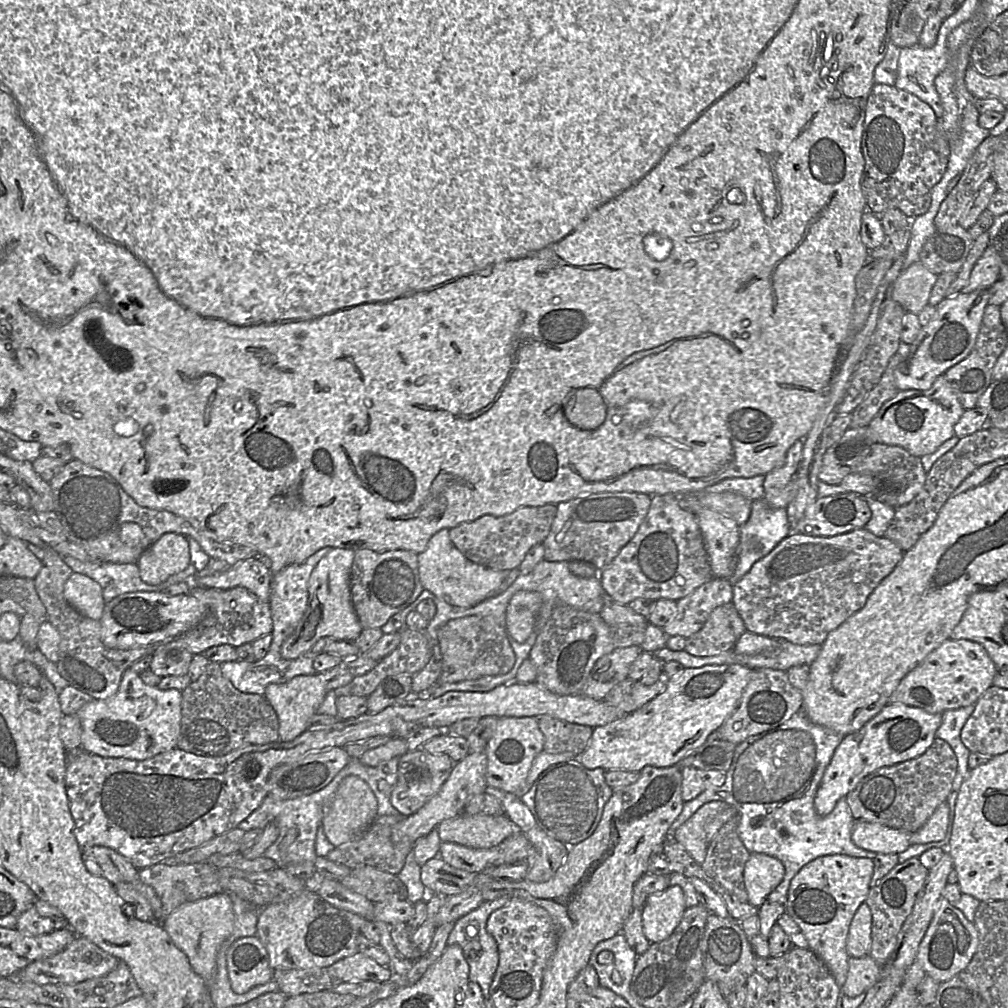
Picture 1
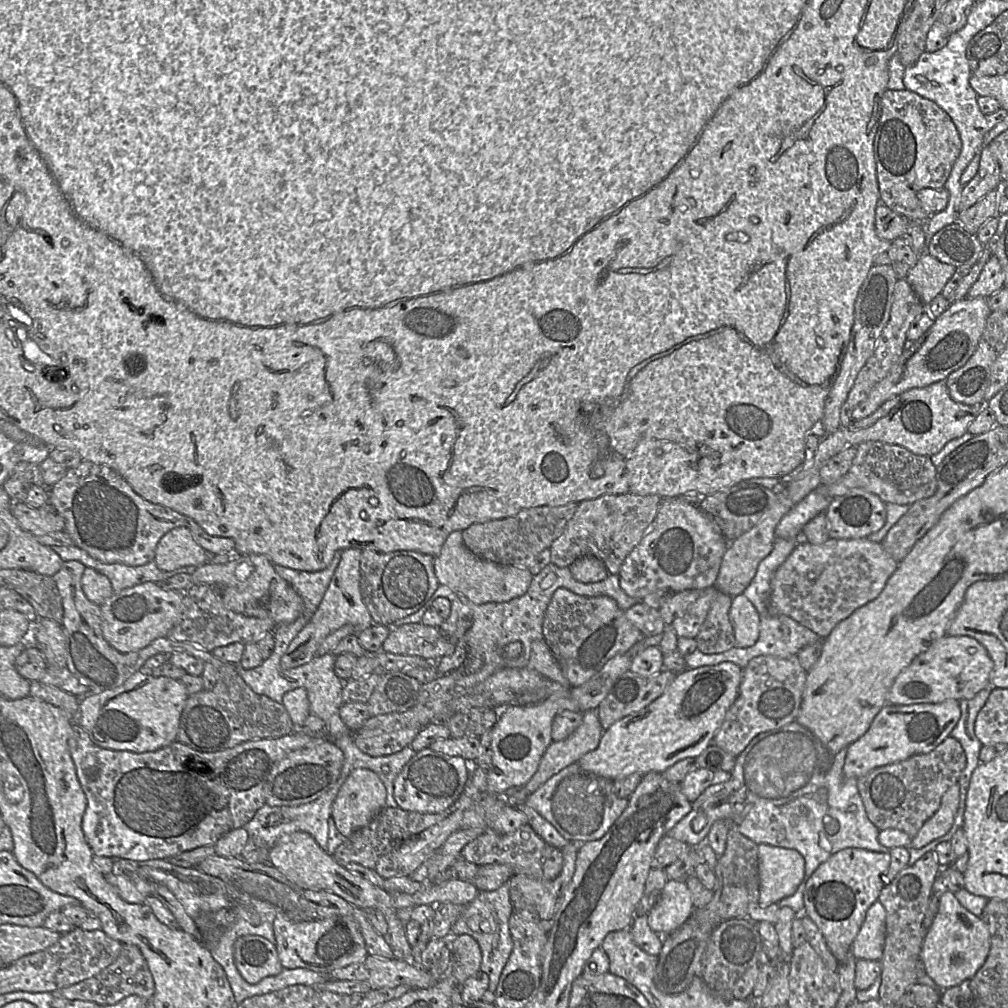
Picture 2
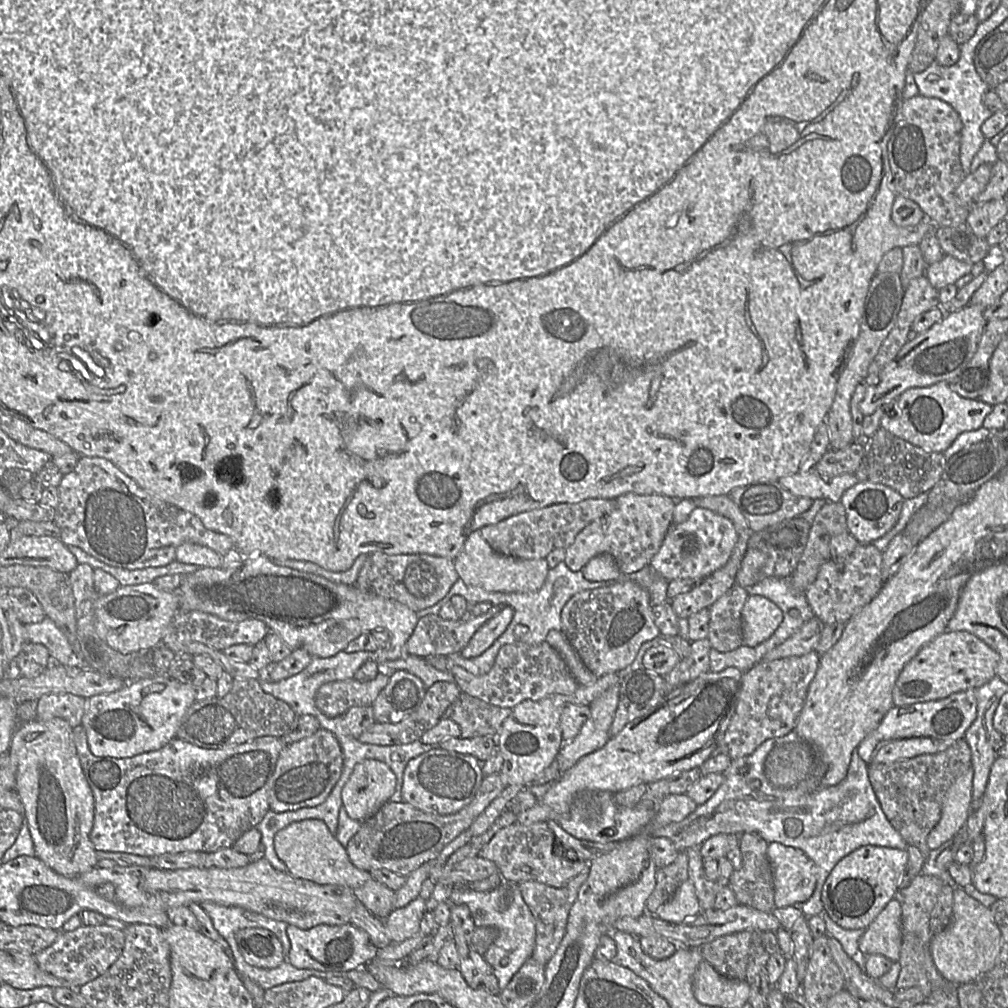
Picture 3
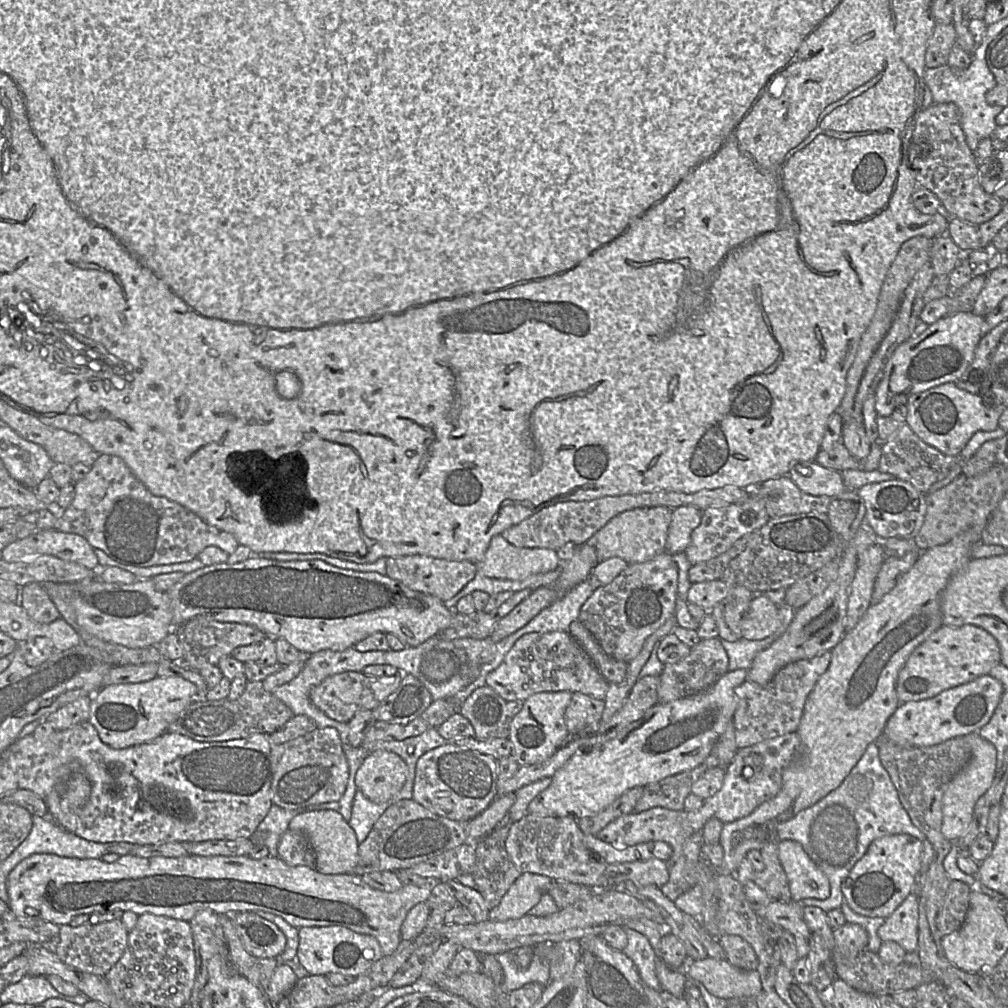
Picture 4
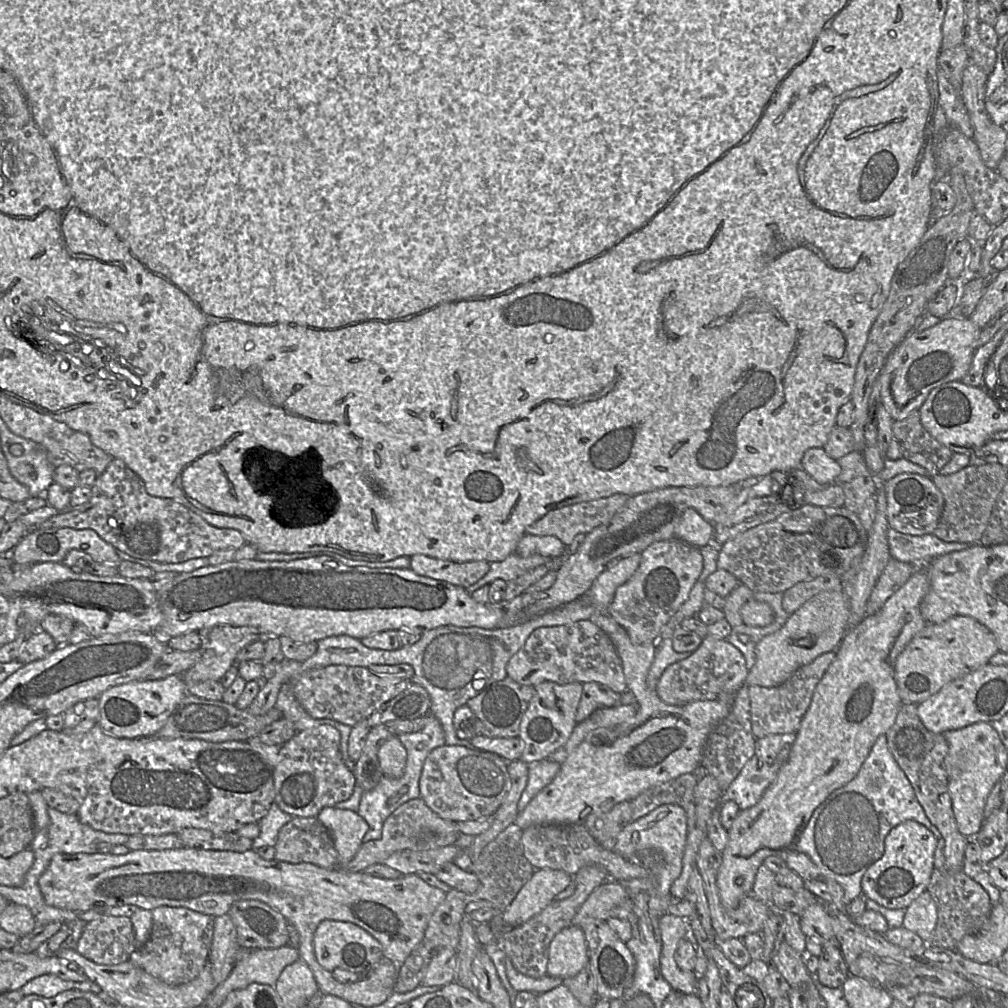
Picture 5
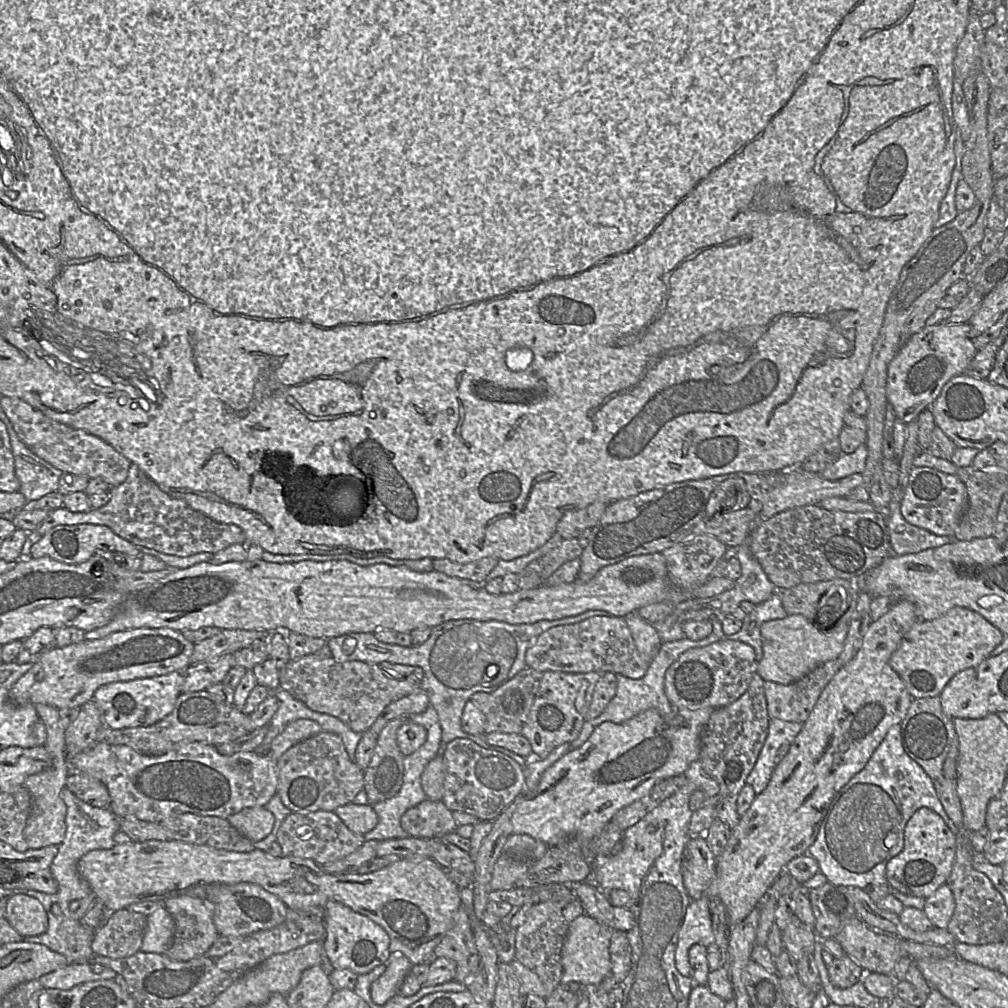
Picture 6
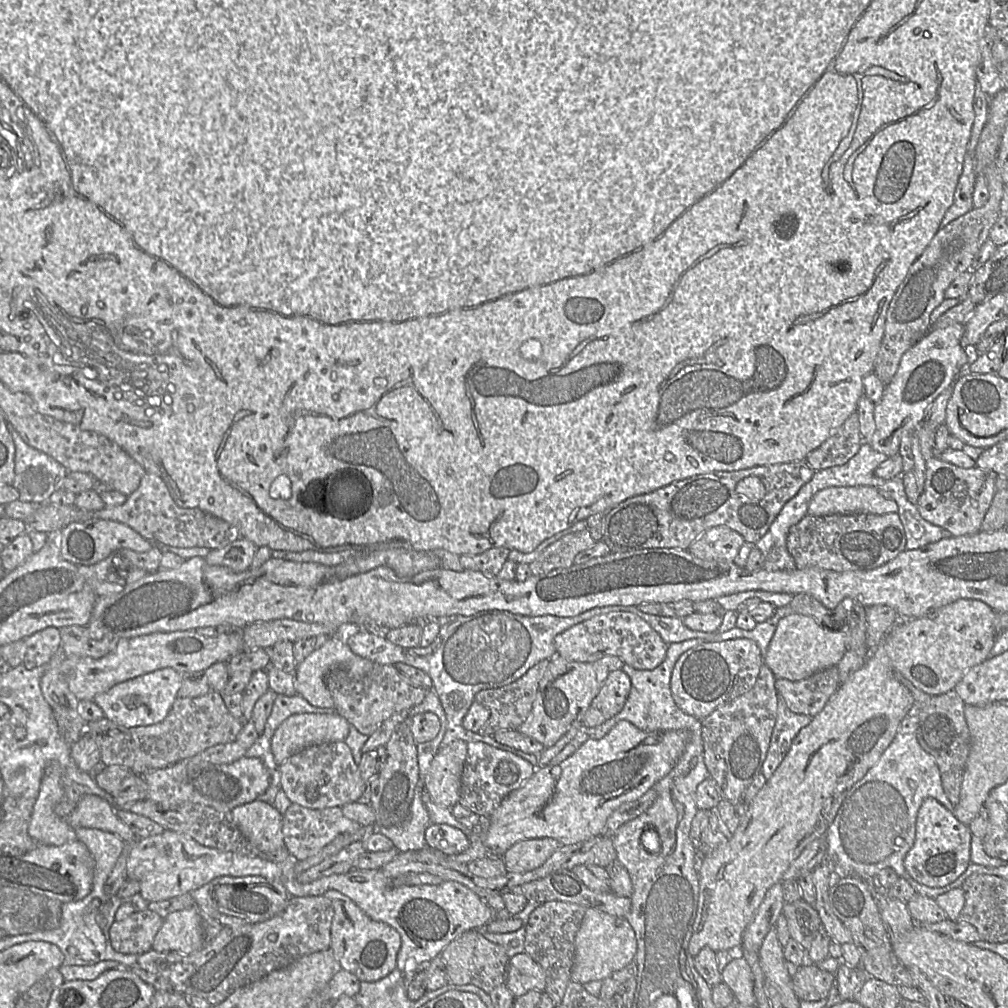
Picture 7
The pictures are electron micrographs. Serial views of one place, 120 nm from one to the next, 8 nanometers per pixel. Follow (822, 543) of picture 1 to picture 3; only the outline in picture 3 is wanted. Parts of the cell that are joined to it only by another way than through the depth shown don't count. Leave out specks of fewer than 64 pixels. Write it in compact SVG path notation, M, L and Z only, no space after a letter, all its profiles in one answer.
M859 544L844 561L830 558L819 569L815 581L805 591L806 600L824 626L846 622L870 603L882 589L883 553L874 544Z

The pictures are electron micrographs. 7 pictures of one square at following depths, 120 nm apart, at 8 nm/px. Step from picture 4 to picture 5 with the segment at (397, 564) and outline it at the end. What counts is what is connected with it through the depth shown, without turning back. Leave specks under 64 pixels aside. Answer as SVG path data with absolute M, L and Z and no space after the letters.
M417 554L410 557L409 568L418 575L466 589L488 573L490 563L487 561L453 562Z

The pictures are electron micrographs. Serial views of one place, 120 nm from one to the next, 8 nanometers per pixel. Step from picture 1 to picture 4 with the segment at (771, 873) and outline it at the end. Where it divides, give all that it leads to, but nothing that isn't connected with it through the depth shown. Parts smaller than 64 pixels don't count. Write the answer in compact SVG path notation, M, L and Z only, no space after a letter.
M791 840L779 841L778 859L787 875L791 901L806 898L827 899L830 883L826 875L815 865L801 844Z

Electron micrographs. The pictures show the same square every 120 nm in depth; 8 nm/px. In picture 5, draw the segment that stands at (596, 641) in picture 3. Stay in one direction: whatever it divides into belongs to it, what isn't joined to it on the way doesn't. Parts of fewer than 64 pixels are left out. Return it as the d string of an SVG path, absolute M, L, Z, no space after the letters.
M677 538L655 542L641 553L641 561L637 570L628 581L616 589L613 601L605 613L627 631L633 643L651 643L659 636L663 626L687 600L702 569L703 557L698 547L689 545Z

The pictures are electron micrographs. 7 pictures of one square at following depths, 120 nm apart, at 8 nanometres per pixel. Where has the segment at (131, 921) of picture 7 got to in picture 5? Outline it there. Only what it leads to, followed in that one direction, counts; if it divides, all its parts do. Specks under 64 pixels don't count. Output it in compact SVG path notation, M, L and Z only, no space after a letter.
M100 914L87 922L75 950L102 965L114 965L129 959L136 949L130 917Z

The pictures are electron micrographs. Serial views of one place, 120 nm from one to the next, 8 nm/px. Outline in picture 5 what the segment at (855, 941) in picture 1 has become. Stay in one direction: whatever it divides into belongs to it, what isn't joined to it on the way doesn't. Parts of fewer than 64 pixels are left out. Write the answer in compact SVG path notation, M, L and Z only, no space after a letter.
M925 891L905 909L902 927L915 932L926 943L930 941L937 917L937 905Z

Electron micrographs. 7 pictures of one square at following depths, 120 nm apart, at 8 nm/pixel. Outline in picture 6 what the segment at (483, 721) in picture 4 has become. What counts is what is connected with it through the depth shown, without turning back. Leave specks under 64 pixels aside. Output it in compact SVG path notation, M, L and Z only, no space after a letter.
M526 667L497 690L487 693L478 692L471 696L470 701L485 716L484 734L494 732L521 734L536 693L538 692L542 675L542 672Z

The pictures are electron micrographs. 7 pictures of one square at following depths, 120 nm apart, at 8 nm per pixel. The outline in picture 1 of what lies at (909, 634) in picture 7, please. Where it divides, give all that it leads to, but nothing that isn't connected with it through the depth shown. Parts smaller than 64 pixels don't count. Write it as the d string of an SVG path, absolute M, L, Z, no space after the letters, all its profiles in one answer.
M947 639L901 679L888 702L917 707L930 714L942 714L975 704L993 685L994 676L995 665L982 645L966 639Z

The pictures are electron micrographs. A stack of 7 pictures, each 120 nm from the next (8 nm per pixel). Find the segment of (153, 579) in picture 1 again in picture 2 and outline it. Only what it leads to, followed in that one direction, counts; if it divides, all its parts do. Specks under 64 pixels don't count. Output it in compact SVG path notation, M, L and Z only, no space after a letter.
M183 527L168 531L158 542L153 562L169 572L186 566L202 566L209 561L209 554Z

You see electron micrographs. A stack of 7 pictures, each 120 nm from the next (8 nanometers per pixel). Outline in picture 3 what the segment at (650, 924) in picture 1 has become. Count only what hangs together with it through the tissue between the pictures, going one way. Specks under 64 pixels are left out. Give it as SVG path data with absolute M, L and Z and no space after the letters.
M686 880L679 885L673 896L657 909L654 915L667 922L681 923L695 917L700 911L694 884L691 880Z

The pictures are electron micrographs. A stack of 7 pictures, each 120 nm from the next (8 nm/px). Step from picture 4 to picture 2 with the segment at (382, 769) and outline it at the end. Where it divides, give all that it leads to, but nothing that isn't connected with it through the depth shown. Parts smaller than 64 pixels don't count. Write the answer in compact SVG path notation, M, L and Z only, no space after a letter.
M366 768L351 771L332 805L331 818L337 830L350 837L386 806L386 796L386 788L375 772Z

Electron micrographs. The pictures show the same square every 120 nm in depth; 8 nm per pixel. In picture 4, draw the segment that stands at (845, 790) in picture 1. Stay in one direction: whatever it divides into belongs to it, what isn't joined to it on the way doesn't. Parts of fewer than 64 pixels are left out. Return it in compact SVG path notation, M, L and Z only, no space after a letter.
M989 674L942 691L932 698L901 703L888 719L883 735L904 747L928 747L978 732L991 719L1003 693L1000 681Z

